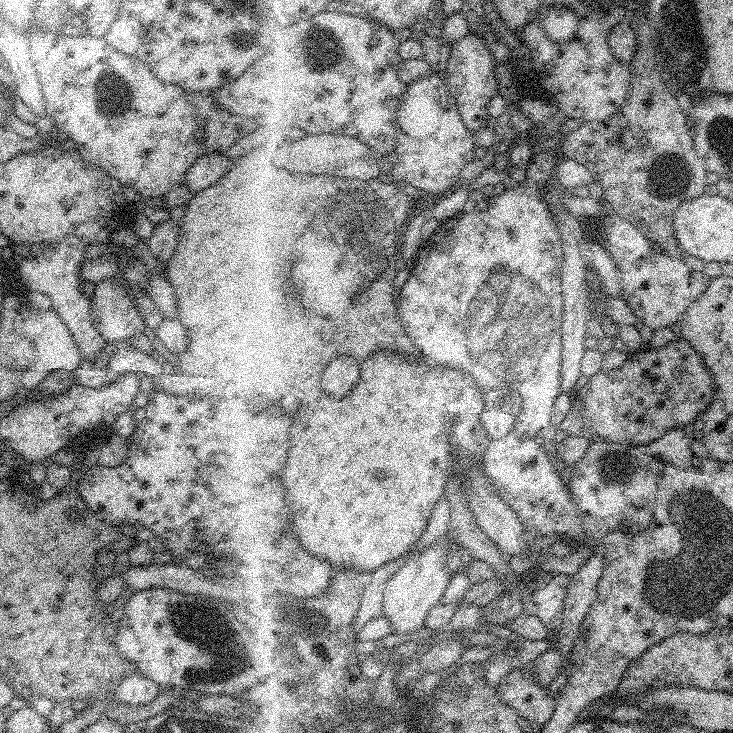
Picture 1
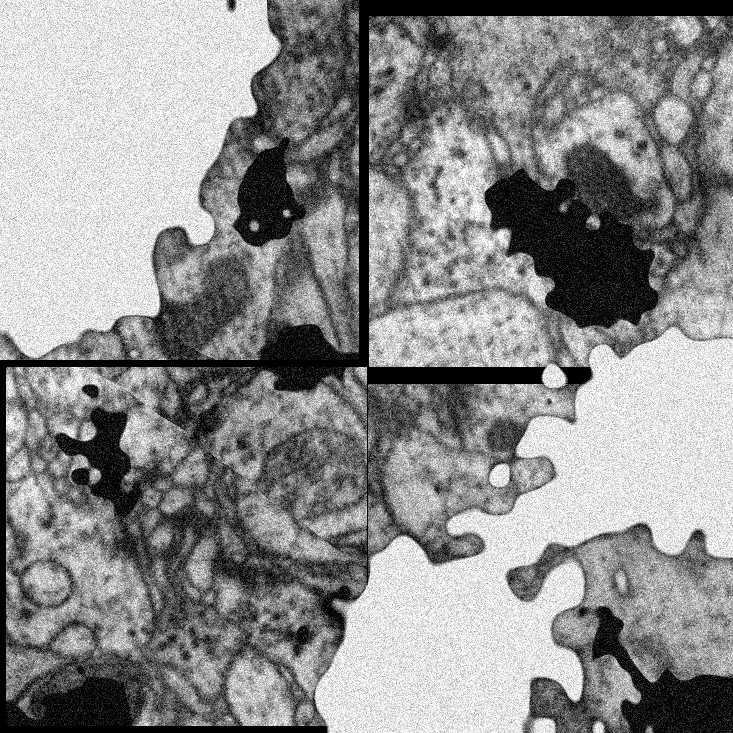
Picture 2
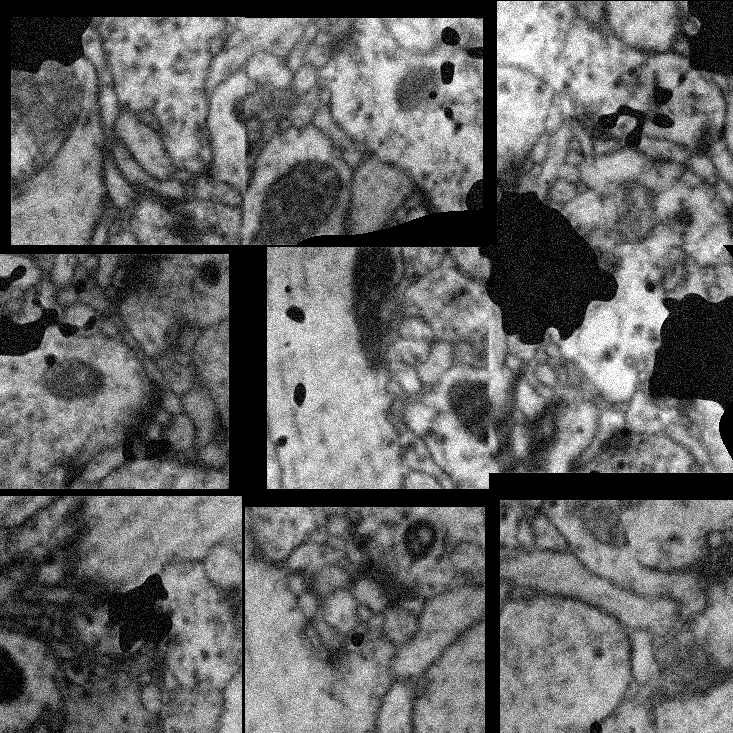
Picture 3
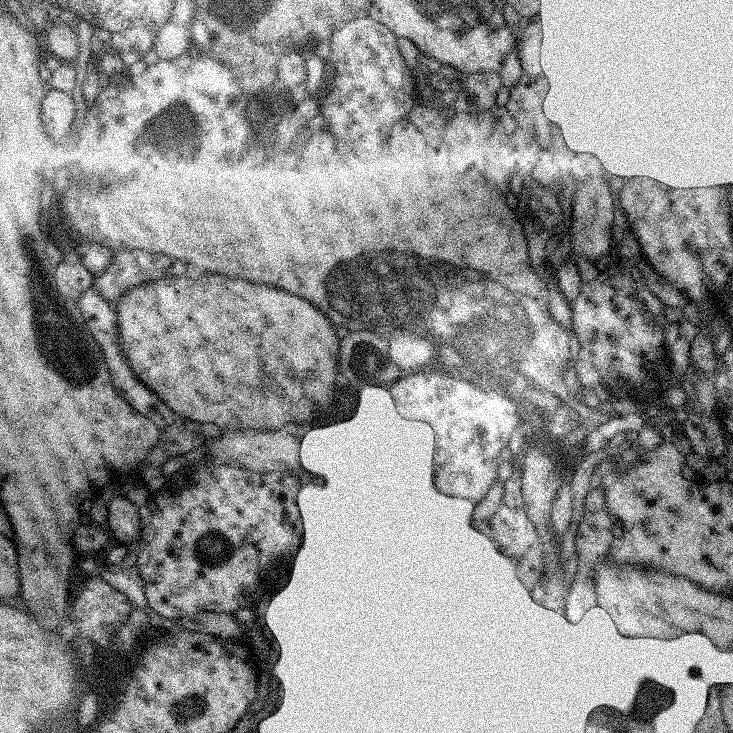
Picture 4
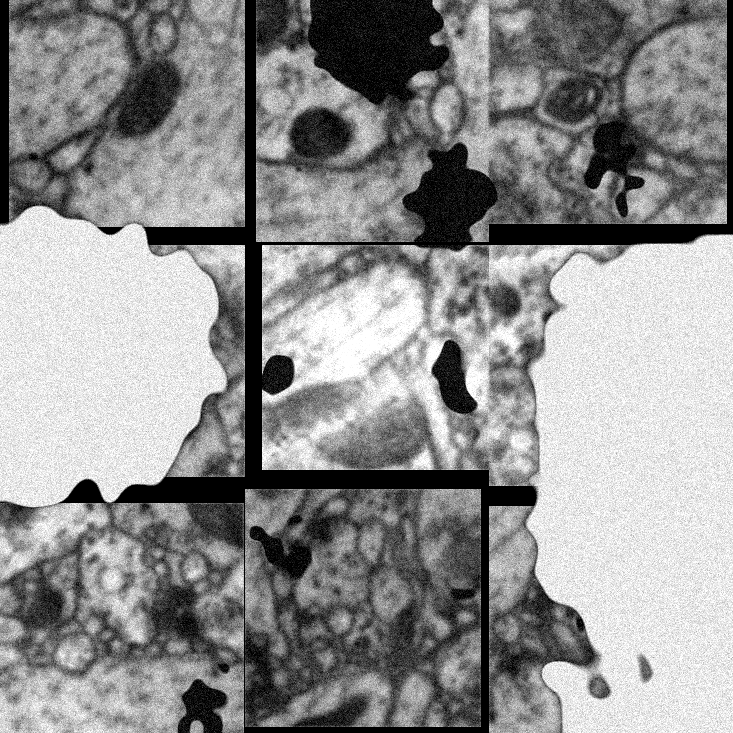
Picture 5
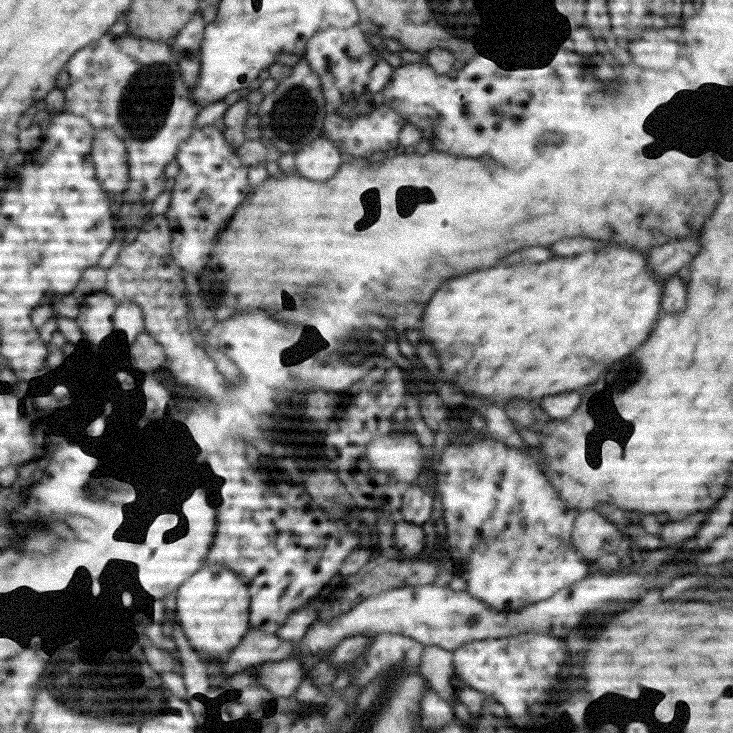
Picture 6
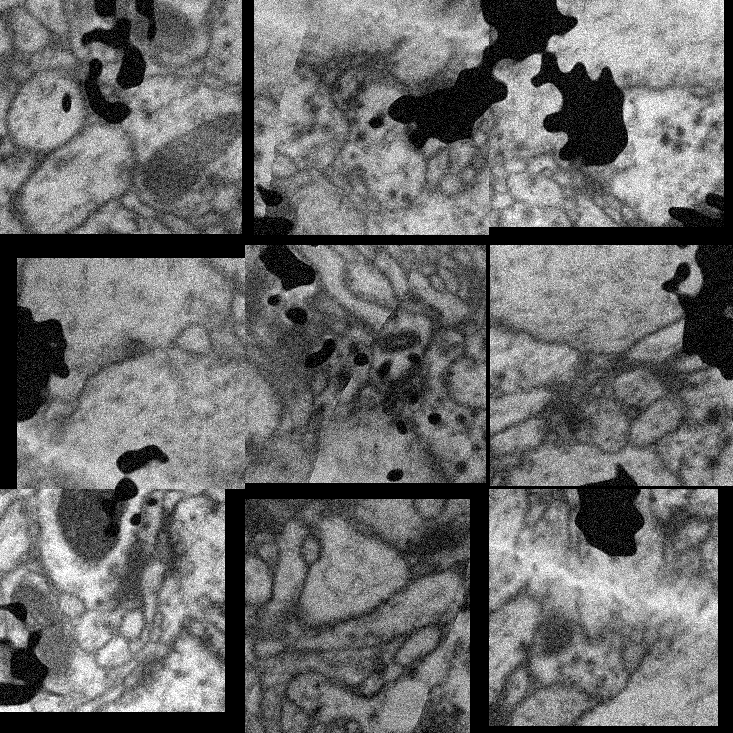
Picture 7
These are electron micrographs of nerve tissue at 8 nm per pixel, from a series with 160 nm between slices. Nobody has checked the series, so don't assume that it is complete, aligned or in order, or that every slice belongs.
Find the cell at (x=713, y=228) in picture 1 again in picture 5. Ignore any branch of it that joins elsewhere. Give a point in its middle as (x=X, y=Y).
(x=480, y=373)

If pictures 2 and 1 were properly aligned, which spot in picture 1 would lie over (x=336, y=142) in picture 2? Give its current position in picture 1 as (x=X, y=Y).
(x=546, y=716)

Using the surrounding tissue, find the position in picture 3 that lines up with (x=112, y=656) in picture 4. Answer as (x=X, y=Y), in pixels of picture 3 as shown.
(x=27, y=451)

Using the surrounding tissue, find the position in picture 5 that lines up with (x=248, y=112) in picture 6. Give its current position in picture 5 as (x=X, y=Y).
(x=0, y=611)

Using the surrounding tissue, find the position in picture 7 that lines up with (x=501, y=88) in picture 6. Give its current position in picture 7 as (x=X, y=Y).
(x=682, y=159)

